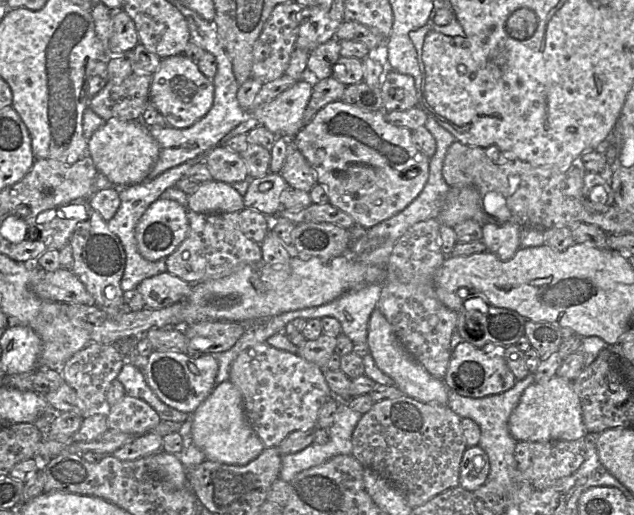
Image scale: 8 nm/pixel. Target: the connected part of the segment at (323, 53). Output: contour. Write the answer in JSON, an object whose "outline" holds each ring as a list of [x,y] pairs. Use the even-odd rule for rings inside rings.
{"outline":[[[333,38],[309,53],[307,75],[312,80],[323,80],[333,75],[333,68],[340,55],[339,40]]]}

